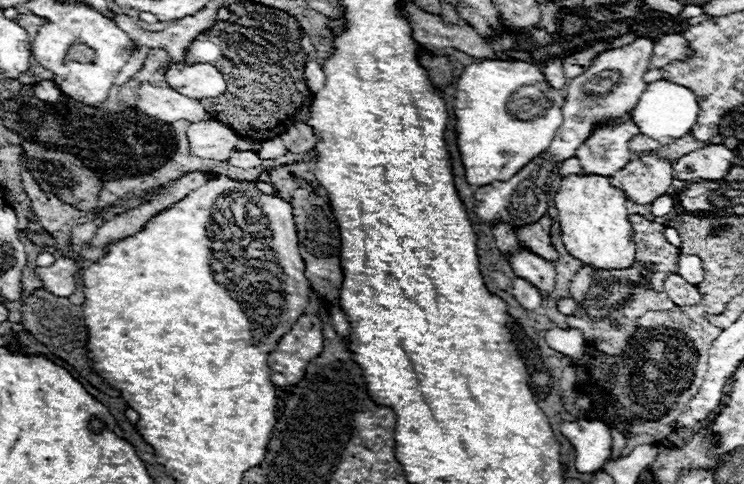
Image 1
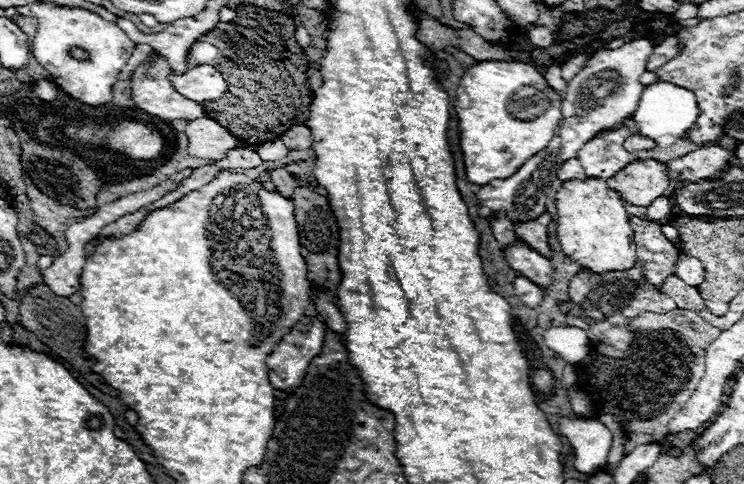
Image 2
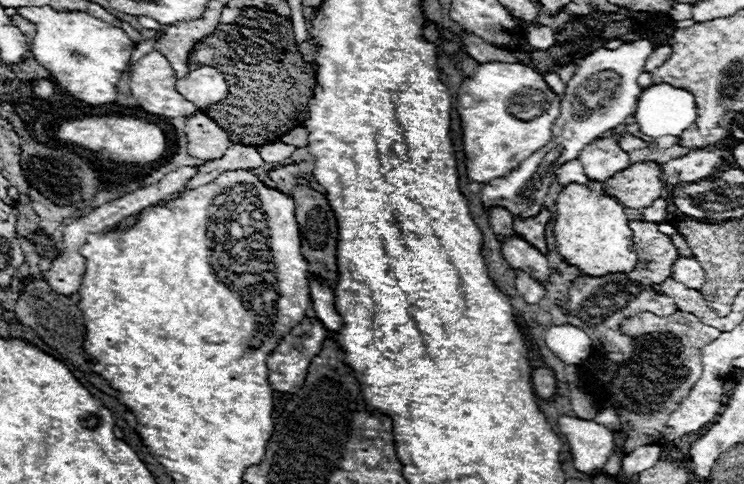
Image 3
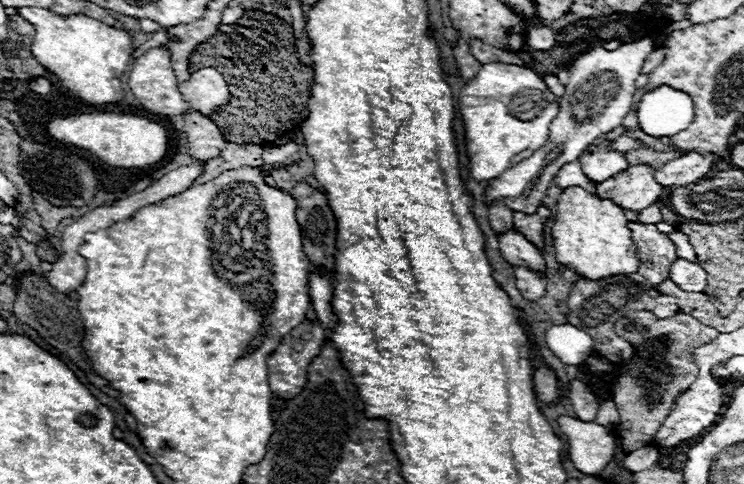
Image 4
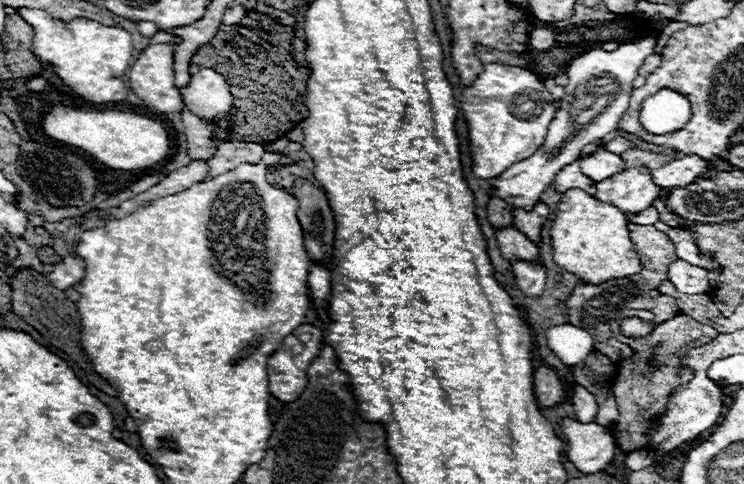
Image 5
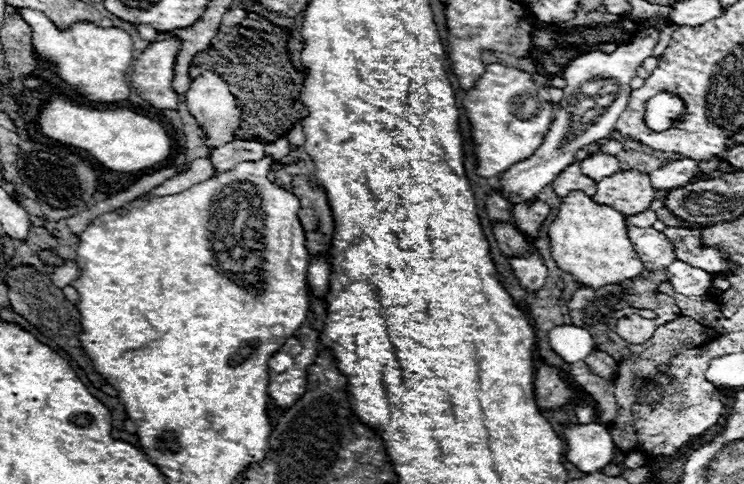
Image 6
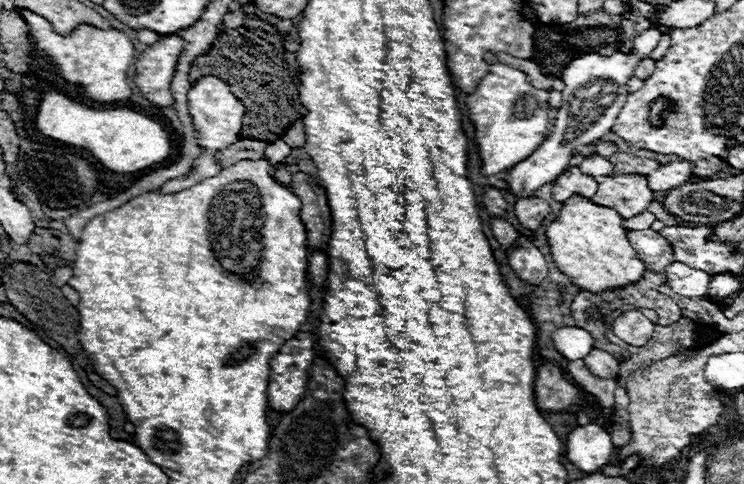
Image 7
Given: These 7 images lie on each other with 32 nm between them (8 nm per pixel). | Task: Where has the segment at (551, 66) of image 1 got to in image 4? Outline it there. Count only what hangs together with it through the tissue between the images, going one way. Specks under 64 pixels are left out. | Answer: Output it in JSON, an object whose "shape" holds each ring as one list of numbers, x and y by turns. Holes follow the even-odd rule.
{"shape":[[546,74,544,76,544,82,546,82,546,86,548,86,548,90,552,94,556,94,556,96,562,96,564,94,564,84,560,84,560,80,558,80,556,74]]}

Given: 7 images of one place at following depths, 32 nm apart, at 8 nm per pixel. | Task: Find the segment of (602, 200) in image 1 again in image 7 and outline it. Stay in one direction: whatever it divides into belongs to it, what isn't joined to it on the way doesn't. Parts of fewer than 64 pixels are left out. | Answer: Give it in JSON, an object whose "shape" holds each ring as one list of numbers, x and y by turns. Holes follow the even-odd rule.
{"shape":[[572,194,562,204,558,218,546,230,546,238,558,270,570,276,580,290,590,292,600,292,610,286,626,286,640,280,644,272,644,262,630,246,622,222,624,218,616,210,592,204,580,194]]}

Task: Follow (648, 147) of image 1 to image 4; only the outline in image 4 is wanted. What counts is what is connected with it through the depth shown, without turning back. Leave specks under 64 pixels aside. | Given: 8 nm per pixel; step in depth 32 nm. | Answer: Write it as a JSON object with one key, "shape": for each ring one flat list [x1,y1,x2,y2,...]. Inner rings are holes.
{"shape":[[620,136,618,140,614,140,614,148,620,150,620,152,628,152,628,150,634,150,634,148,640,148,642,142,640,140,634,140,630,136]]}

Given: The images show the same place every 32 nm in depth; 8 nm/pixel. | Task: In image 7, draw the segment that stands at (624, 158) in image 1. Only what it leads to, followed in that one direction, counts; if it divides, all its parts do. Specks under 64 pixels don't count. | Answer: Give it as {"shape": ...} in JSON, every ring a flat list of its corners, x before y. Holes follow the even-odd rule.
{"shape":[[592,154,592,156,588,156,586,160,580,162,580,170,598,180,602,176,610,176,610,172,614,170,614,164,608,158,604,158,604,156]]}

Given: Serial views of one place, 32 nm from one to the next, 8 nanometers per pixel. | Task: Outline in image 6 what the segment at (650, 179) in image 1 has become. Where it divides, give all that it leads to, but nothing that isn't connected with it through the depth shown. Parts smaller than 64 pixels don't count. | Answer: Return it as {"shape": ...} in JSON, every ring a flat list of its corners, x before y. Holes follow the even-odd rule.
{"shape":[[628,170,608,176,608,180,600,180,592,198,600,204,618,208,618,212,624,216,634,216,650,208,652,200,656,198,656,190,652,188,646,172]]}

